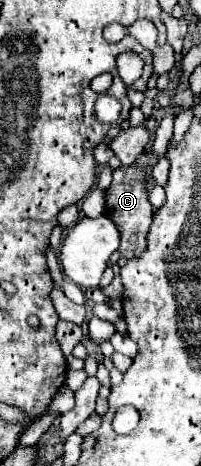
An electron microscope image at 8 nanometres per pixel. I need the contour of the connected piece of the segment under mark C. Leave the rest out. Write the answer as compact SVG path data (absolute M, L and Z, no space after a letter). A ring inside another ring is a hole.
M168 113L158 129L156 129L156 135L154 135L154 143L150 147L150 151L142 153L132 165L128 167L118 167L114 169L114 179L112 179L112 185L110 189L106 191L106 215L116 221L118 229L120 229L120 235L122 235L122 243L120 243L120 257L126 257L126 259L132 259L132 257L140 257L146 249L146 233L148 233L148 227L152 223L152 205L148 201L148 171L150 171L150 163L152 159L160 159L166 155L168 151L168 141L172 137L172 125L174 125L174 113Z

